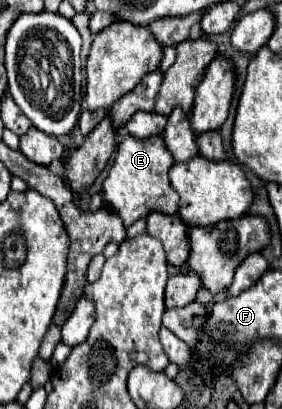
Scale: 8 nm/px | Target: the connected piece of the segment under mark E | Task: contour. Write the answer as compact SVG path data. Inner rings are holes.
M126 136L118 150L114 164L102 182L102 198L108 210L118 210L118 218L128 228L136 220L146 218L150 212L162 214L176 214L178 210L178 194L170 188L168 170L174 164L172 154L166 150L162 136L154 136L148 140L136 140Z

